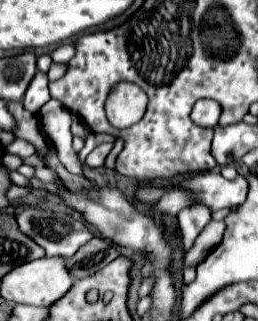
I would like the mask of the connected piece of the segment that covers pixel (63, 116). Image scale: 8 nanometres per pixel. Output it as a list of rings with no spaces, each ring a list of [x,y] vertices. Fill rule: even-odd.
[[[50,99],[40,109],[40,127],[42,135],[54,145],[62,165],[74,173],[82,175],[82,165],[76,159],[76,151],[72,149],[72,133],[70,133],[70,111],[58,101]]]

